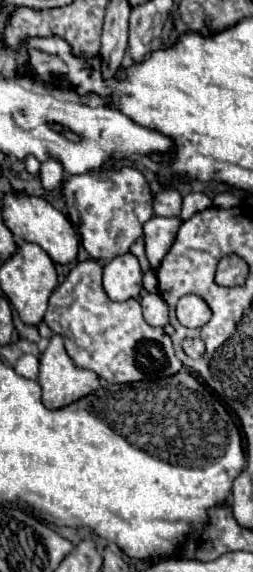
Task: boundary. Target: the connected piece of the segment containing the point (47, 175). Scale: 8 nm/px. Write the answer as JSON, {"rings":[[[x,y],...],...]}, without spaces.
{"rings":[[[46,160],[46,162],[42,162],[40,178],[42,178],[42,186],[44,186],[46,190],[60,188],[60,186],[62,186],[62,178],[64,178],[64,168],[62,168],[62,164],[56,162],[56,160]]]}

